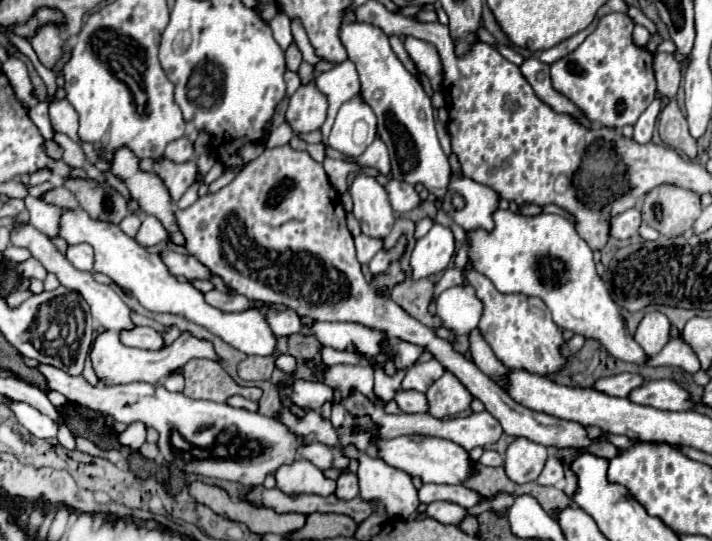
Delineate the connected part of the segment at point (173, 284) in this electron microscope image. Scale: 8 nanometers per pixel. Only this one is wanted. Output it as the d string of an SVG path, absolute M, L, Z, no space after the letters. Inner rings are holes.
M64 210L60 222L60 238L90 238L90 242L98 242L96 250L96 272L106 274L118 286L126 286L140 300L144 308L150 312L170 312L184 316L186 320L204 326L212 334L220 336L226 344L248 356L272 356L276 352L276 334L272 332L266 316L260 310L244 310L244 312L224 312L210 306L204 300L204 294L196 290L190 282L178 282L162 262L160 254L152 254L142 248L134 238L126 236L118 226L110 222L100 222L88 218L84 210Z

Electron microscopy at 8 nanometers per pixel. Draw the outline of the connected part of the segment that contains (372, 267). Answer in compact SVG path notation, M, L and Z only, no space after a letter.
M400 238L400 242L398 242L390 252L380 250L380 252L368 262L370 274L382 274L382 272L386 272L388 266L390 266L390 262L396 262L402 252L404 252L404 238Z

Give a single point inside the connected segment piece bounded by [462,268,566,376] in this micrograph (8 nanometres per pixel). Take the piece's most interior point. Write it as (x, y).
(519, 329)

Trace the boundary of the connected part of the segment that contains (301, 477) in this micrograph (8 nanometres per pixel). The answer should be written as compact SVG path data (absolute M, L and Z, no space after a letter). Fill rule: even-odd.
M296 460L294 464L282 466L274 476L276 476L276 488L284 490L286 494L320 494L320 496L330 496L336 490L336 482L324 478L324 474L308 460Z

